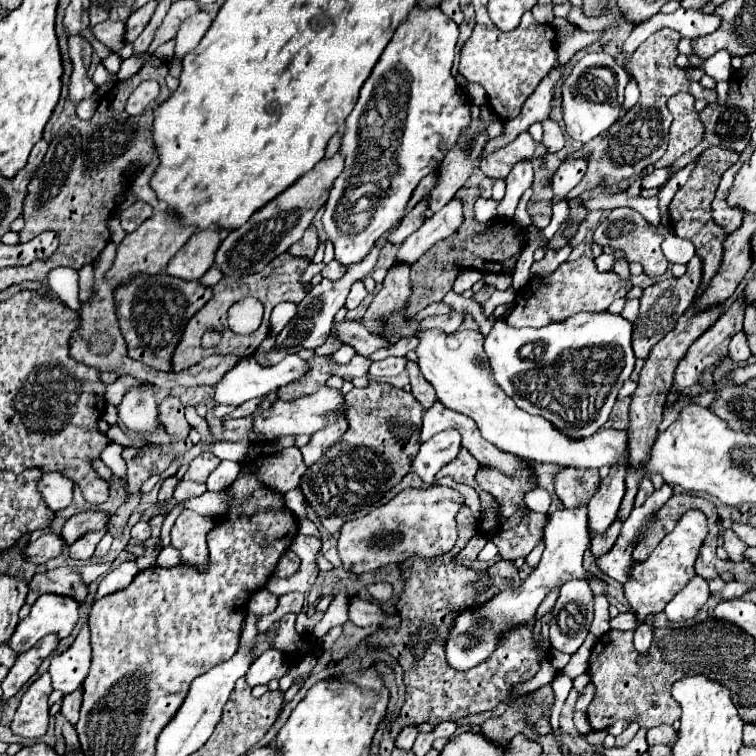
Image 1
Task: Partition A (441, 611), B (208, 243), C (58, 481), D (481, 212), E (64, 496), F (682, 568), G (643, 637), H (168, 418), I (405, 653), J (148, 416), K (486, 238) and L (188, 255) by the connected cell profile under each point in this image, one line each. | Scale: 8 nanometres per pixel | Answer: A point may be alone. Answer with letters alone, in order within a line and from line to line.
A I
B L
C E
D
F
G
H
J
K

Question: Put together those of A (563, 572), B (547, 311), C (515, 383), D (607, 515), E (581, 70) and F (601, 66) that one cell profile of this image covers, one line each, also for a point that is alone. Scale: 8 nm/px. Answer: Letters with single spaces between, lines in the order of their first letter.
A
B
C
D
E F

